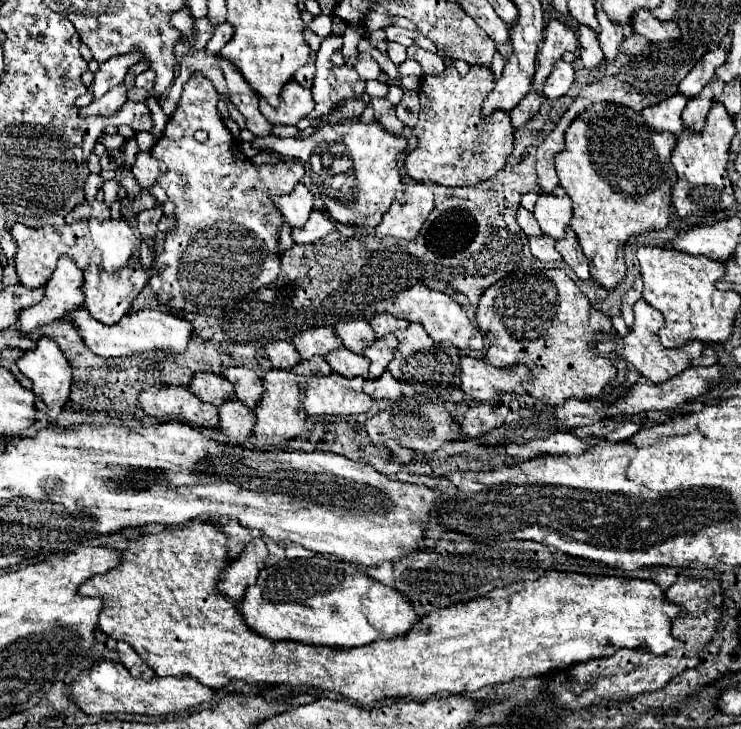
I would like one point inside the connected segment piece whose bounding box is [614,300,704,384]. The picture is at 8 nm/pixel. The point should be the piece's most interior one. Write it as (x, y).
(642, 348)

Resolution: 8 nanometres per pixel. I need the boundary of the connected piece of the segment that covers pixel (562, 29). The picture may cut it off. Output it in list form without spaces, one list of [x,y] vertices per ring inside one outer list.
[[[550,20],[546,34],[544,34],[540,54],[538,54],[538,68],[534,74],[534,90],[542,92],[546,78],[550,76],[554,64],[562,58],[562,54],[576,52],[576,50],[578,50],[576,32],[558,20]]]

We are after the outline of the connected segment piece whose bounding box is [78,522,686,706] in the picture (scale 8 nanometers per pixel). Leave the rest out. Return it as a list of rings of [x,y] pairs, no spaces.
[[[186,524],[178,530],[172,532],[160,532],[160,534],[144,534],[134,542],[128,542],[128,548],[124,552],[122,564],[116,570],[110,570],[106,574],[98,574],[94,578],[90,578],[88,582],[84,582],[78,592],[82,596],[98,596],[104,600],[104,610],[100,612],[100,620],[98,626],[102,628],[104,634],[108,634],[114,640],[124,640],[128,642],[132,648],[136,648],[136,652],[140,654],[140,658],[158,674],[158,676],[192,676],[196,680],[200,680],[204,686],[214,686],[214,688],[224,688],[234,680],[242,680],[250,686],[274,686],[274,684],[286,684],[286,686],[306,686],[306,688],[320,688],[320,690],[330,690],[336,692],[348,700],[358,702],[360,706],[368,706],[372,702],[380,702],[384,698],[400,698],[400,696],[410,696],[414,700],[428,700],[434,698],[436,694],[470,694],[476,692],[484,686],[494,686],[494,684],[504,684],[510,682],[514,678],[532,678],[532,676],[542,676],[550,670],[556,668],[570,668],[576,662],[588,662],[588,660],[596,660],[596,658],[608,658],[612,656],[616,650],[620,648],[648,648],[654,656],[664,656],[670,650],[682,648],[684,640],[672,636],[672,622],[678,618],[684,618],[684,608],[676,602],[668,602],[666,594],[662,592],[662,588],[652,582],[652,580],[638,580],[638,578],[620,578],[620,576],[586,576],[586,574],[578,574],[578,572],[562,572],[562,570],[546,570],[538,580],[530,582],[516,582],[510,584],[510,588],[496,588],[486,596],[478,596],[472,598],[468,602],[462,604],[452,604],[448,608],[442,608],[438,612],[430,612],[426,614],[418,626],[408,632],[406,636],[394,638],[394,640],[376,640],[368,646],[362,648],[328,648],[328,646],[312,646],[312,644],[302,644],[302,642],[294,642],[294,640],[268,640],[262,638],[260,634],[256,634],[246,620],[242,618],[242,612],[238,608],[236,602],[232,602],[230,598],[226,598],[224,594],[220,594],[218,582],[222,572],[226,570],[226,566],[232,564],[230,558],[226,558],[226,536],[218,526],[212,524]]]

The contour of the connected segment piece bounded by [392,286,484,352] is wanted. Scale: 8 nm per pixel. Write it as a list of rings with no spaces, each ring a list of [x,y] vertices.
[[[412,286],[412,288],[408,288],[408,290],[404,290],[402,294],[396,296],[392,314],[396,318],[422,324],[426,328],[428,336],[434,342],[448,342],[448,344],[456,346],[458,350],[466,350],[466,352],[480,352],[480,350],[484,350],[484,338],[482,338],[480,330],[472,326],[472,322],[468,320],[466,312],[462,310],[462,306],[458,302],[454,302],[444,292],[430,290],[430,288],[424,288],[424,286]]]

